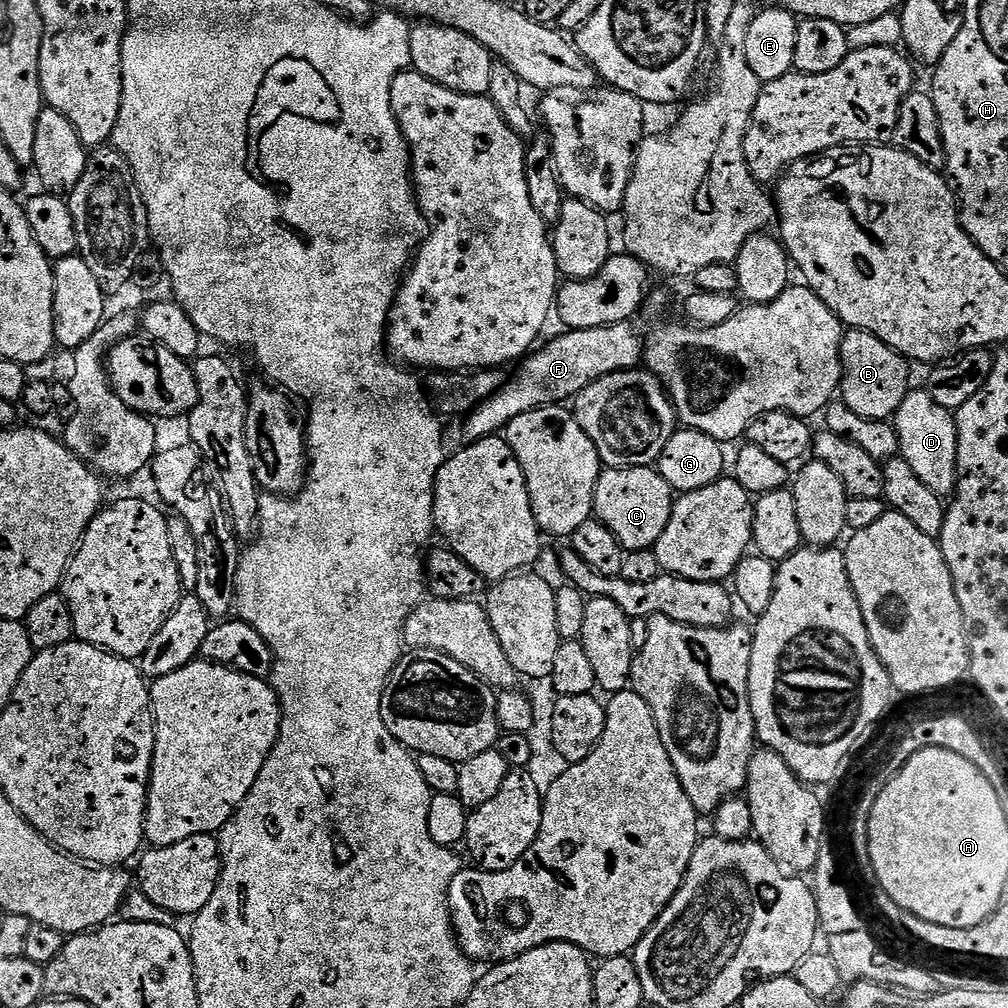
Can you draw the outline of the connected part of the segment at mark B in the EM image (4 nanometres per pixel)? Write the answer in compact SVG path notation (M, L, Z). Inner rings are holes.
M860 328L845 331L840 347L843 404L867 420L891 421L910 390L908 368L909 361L874 334Z

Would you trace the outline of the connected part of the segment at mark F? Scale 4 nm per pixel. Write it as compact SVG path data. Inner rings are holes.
M625 322L610 326L598 326L594 330L564 330L561 331L561 336L554 337L549 344L541 343L535 351L523 357L515 365L516 373L509 380L507 377L491 396L486 397L481 404L477 404L471 412L467 413L465 420L468 421L464 424L464 432L468 435L467 439L469 441L481 440L483 436L503 433L508 424L514 422L514 418L518 418L518 414L526 414L535 408L563 405L575 398L583 388L590 386L590 382L594 382L606 374L635 369L641 363L645 341L631 328L632 326L631 323Z

